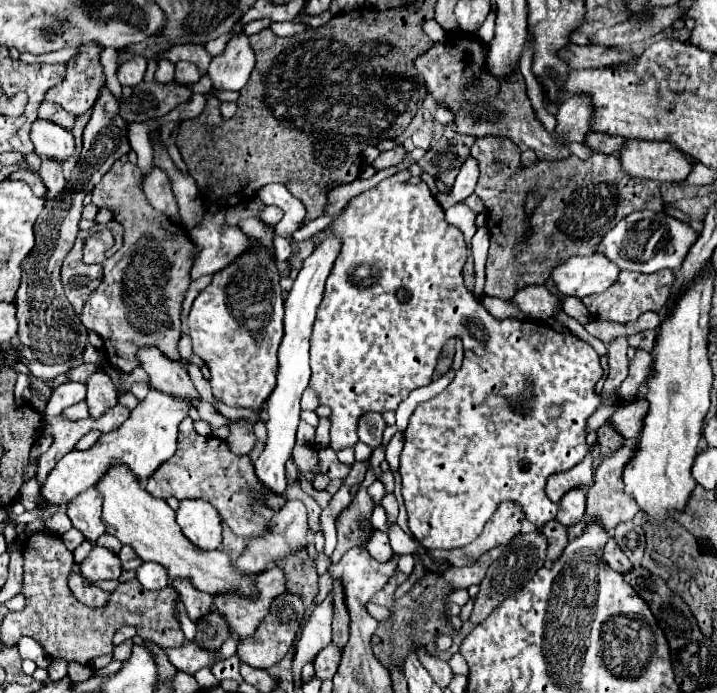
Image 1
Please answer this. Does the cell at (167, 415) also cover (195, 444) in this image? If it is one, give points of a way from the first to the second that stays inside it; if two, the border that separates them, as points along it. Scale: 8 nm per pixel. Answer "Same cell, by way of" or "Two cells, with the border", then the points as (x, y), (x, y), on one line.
Two cells, with the border (143, 483), (154, 475), (162, 463), (165, 463), (174, 456), (177, 449), (178, 425), (188, 416)

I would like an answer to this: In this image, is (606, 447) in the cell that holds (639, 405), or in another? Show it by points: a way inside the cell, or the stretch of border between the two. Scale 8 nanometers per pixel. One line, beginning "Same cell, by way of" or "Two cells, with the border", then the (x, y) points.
Two cells, with the border (609, 422), (611, 423), (611, 426), (615, 427), (616, 431), (619, 431), (619, 434), (623, 435), (623, 438), (625, 439), (626, 443)

